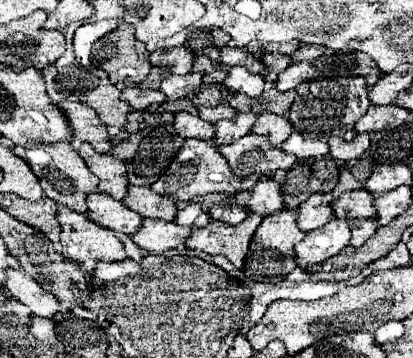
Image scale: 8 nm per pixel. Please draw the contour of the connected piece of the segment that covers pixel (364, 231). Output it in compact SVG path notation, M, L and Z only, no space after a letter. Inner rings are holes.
M372 219L352 221L352 225L350 225L350 233L352 233L350 245L352 245L352 247L362 247L362 245L366 243L366 239L368 239L370 235L374 235L376 227L378 227L378 225L376 225Z

